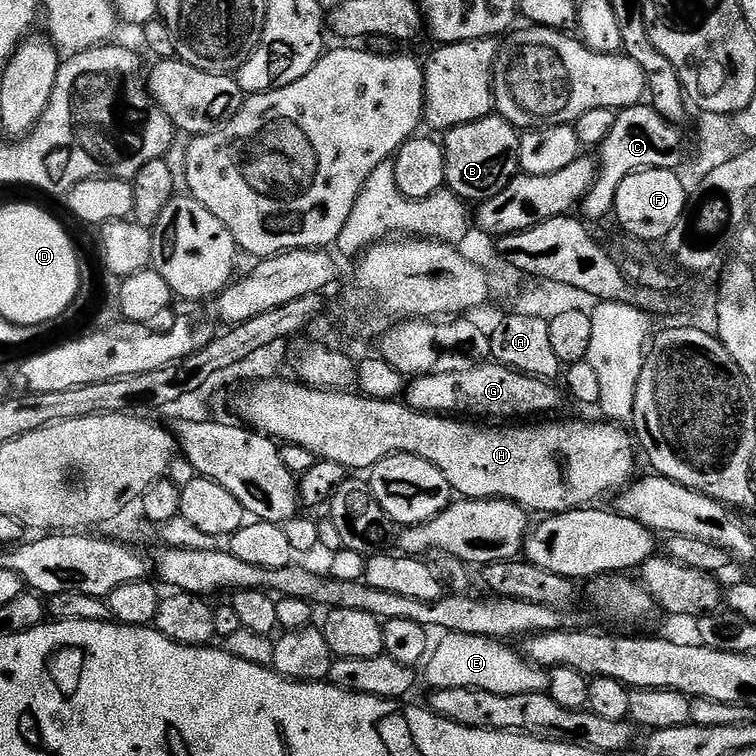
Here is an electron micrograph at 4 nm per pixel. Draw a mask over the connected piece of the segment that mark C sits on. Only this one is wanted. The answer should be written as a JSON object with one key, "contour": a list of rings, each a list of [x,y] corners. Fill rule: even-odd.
{"contour":[[[641,102],[623,109],[616,117],[614,130],[606,134],[606,142],[602,142],[598,149],[596,181],[583,198],[583,219],[588,222],[604,220],[607,216],[609,219],[616,207],[618,186],[622,186],[630,174],[646,170],[679,169],[679,164],[684,160],[684,136],[680,131],[677,125],[662,118],[662,114],[658,114],[647,103]]]}

